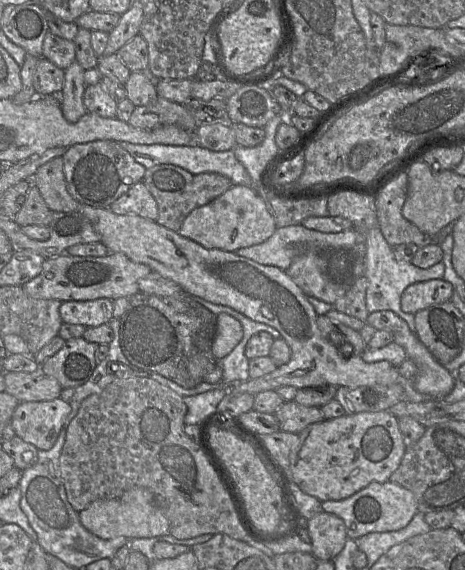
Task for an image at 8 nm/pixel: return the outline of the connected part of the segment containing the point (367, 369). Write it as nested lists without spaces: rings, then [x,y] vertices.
[[[81,204],[77,212],[88,218],[99,233],[101,242],[112,253],[122,253],[133,262],[145,264],[152,271],[178,284],[182,291],[213,304],[234,309],[249,319],[276,329],[291,350],[288,363],[257,379],[248,379],[229,386],[229,394],[257,393],[282,386],[319,388],[336,386],[358,388],[390,385],[399,381],[398,368],[390,362],[365,362],[361,356],[343,357],[333,344],[323,337],[317,326],[317,314],[302,289],[286,271],[259,264],[234,252],[208,249],[172,231],[156,221],[136,214],[118,215],[109,208]]]

